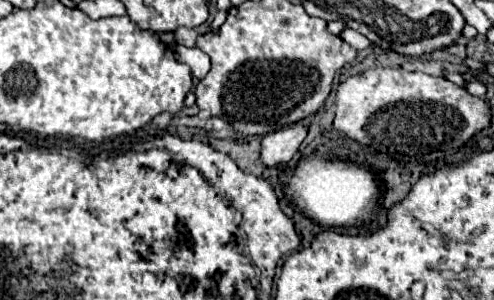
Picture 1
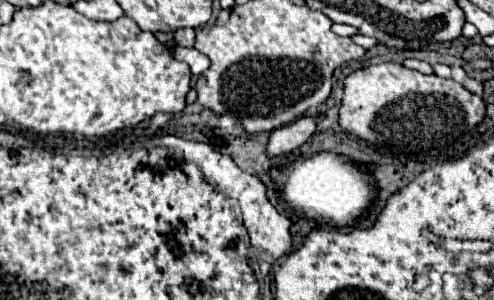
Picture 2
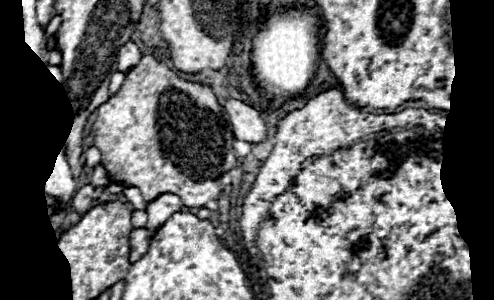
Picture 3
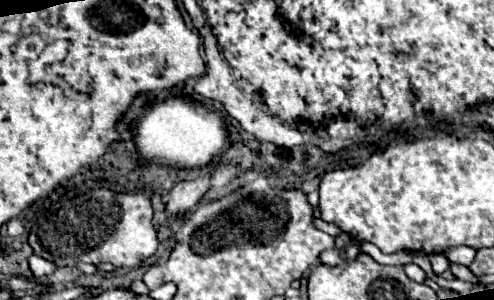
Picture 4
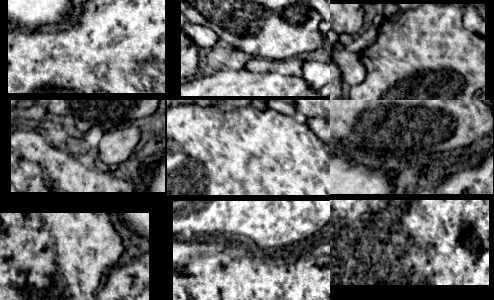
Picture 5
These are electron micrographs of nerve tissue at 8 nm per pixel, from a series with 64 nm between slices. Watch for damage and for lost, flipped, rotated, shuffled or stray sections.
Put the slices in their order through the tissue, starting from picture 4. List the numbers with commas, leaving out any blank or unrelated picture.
4, 2, 1, 3, 5

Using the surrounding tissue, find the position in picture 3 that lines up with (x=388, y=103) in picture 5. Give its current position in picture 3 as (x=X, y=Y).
(x=196, y=11)

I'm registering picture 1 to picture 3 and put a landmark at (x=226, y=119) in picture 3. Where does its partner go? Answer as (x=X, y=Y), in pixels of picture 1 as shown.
(x=280, y=132)

